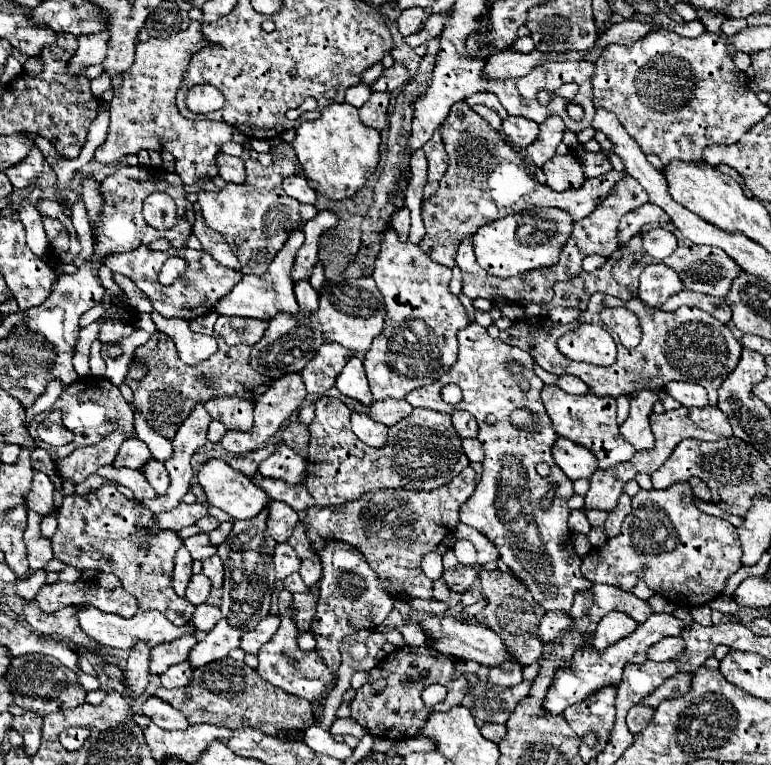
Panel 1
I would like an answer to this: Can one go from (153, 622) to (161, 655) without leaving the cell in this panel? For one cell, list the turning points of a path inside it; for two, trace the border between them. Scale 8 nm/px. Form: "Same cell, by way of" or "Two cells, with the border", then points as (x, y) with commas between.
Two cells, with the border (151, 648), (165, 645), (165, 643), (177, 641), (178, 638), (182, 639), (187, 635), (190, 635), (191, 637), (198, 637)

